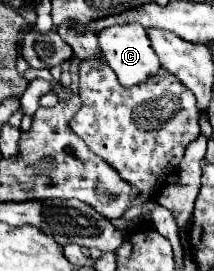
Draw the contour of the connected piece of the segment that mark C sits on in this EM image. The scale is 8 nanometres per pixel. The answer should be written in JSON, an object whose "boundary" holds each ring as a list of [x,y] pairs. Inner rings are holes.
{"boundary":[[[124,24],[124,26],[110,26],[104,28],[98,34],[98,40],[102,44],[102,54],[104,60],[108,62],[108,66],[116,72],[118,82],[126,88],[130,86],[138,86],[142,82],[146,82],[150,76],[156,76],[160,70],[160,62],[158,56],[150,44],[150,38],[146,34],[146,30],[140,24]]]}

